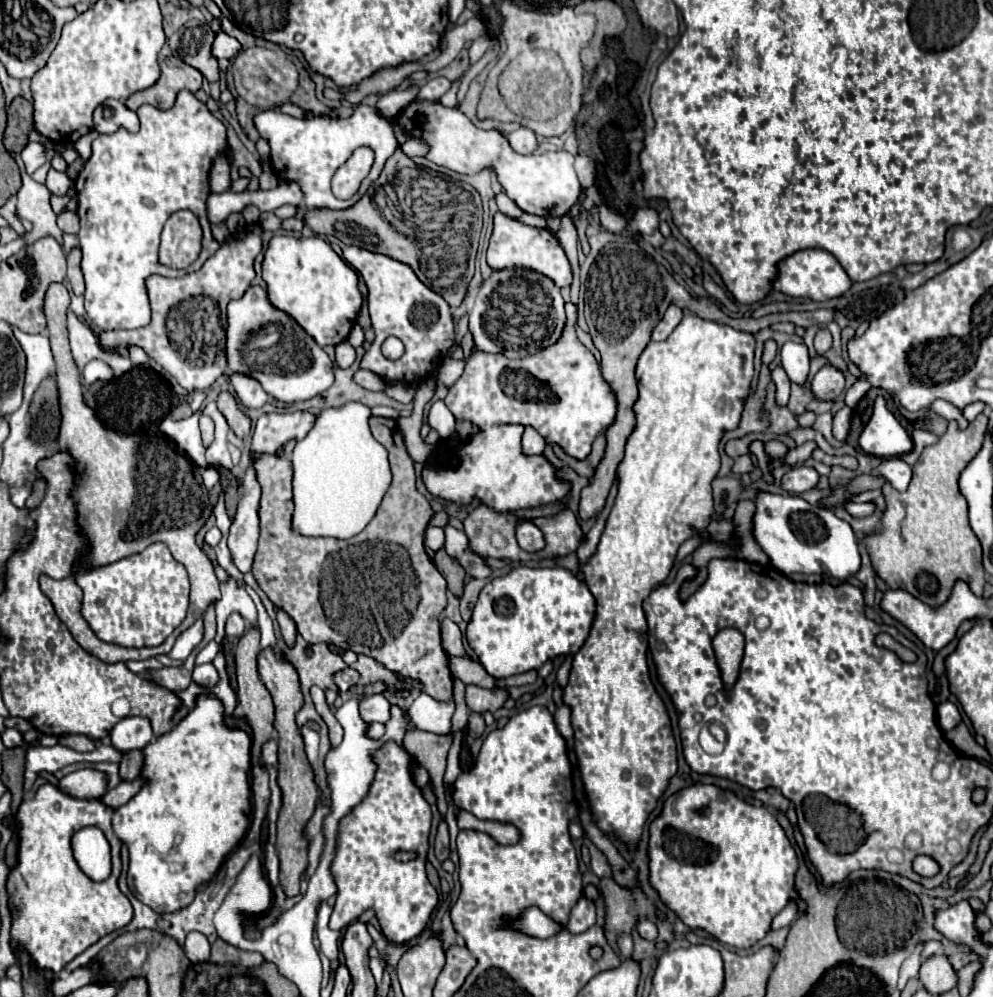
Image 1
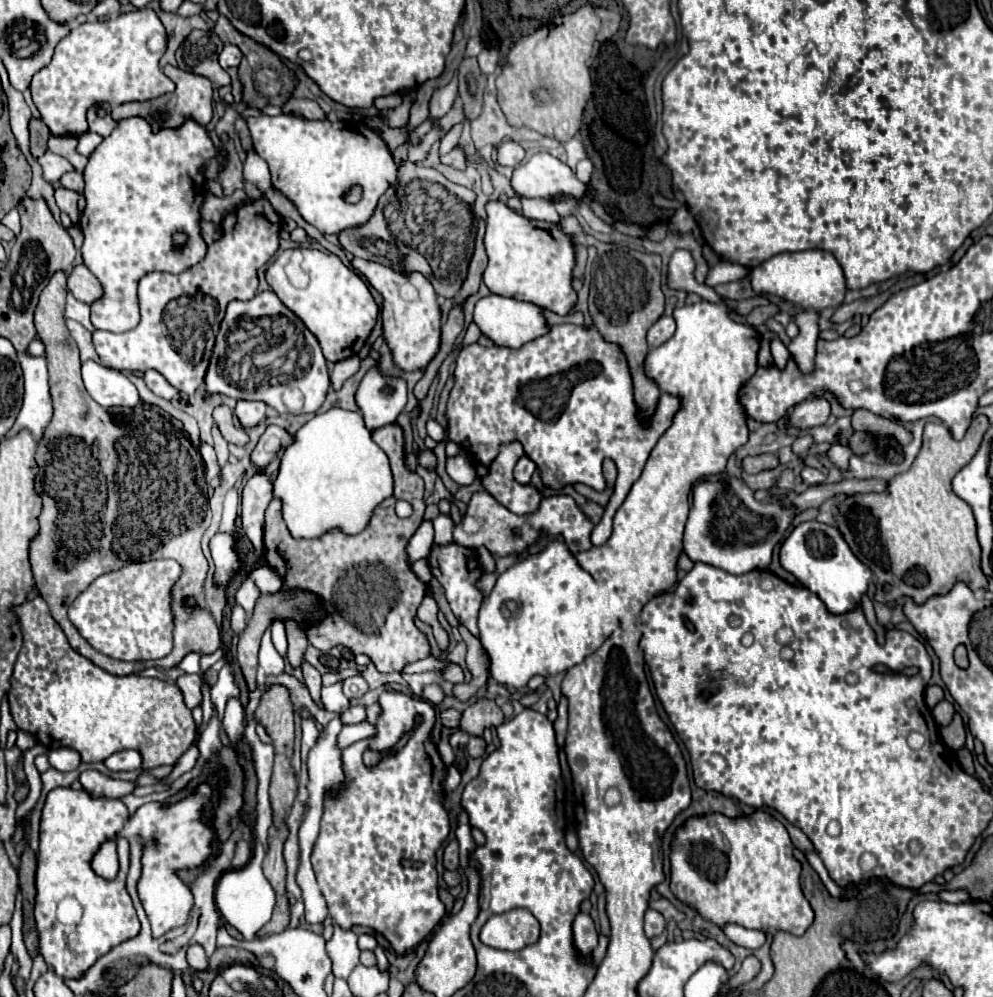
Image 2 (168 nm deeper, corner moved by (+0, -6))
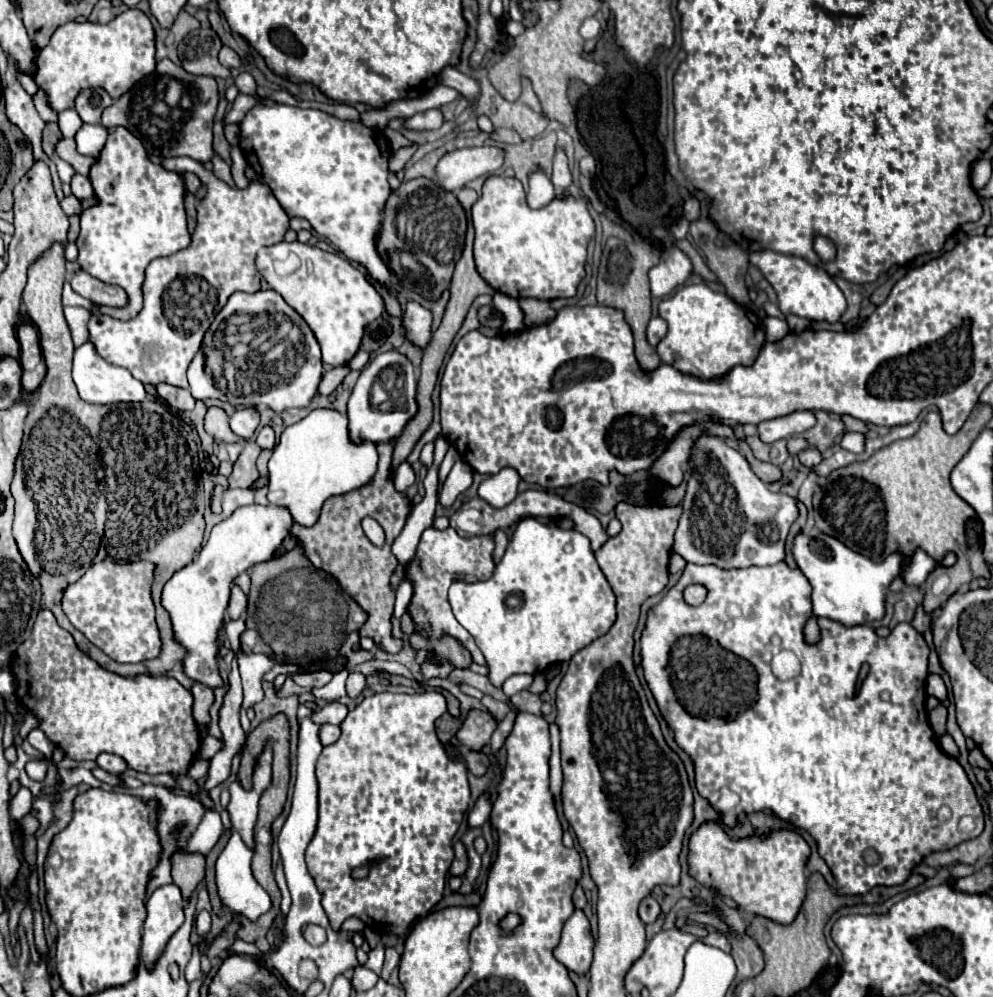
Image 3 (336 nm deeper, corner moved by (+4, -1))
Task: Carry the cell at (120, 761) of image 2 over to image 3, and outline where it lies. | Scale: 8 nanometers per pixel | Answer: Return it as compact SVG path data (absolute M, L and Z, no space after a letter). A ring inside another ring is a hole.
M100 754L96 762L98 762L98 766L100 766L102 770L108 770L108 772L112 772L112 774L122 774L122 772L128 770L126 760L120 758L120 756L116 756L116 754Z

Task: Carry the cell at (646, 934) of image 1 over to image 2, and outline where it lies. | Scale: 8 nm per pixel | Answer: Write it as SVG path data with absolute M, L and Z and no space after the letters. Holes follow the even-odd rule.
M648 909L646 915L644 915L644 931L646 931L646 935L652 939L652 937L660 935L664 931L664 927L666 927L666 919L658 911Z

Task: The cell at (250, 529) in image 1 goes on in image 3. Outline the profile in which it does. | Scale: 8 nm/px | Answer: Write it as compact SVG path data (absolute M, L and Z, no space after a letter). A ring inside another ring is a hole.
M264 426L264 428L258 432L258 436L256 436L256 444L258 444L260 448L268 448L268 450L272 450L274 444L276 444L274 430L272 430L270 426Z

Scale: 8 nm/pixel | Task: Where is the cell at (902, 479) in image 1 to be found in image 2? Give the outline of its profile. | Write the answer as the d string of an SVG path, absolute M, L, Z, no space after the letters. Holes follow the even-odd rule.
M724 475L720 479L706 479L694 487L692 493L692 509L684 529L684 553L696 563L708 563L720 567L732 575L744 575L754 569L766 569L772 561L774 547L784 541L790 523L798 513L808 507L820 507L826 499L836 493L854 495L854 493L870 493L884 491L886 481L882 479L844 479L834 485L814 485L804 493L796 495L790 505L756 501L754 491L736 477Z

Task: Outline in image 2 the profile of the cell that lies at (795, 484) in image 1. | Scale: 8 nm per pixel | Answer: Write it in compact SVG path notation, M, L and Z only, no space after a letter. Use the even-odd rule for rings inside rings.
M814 467L802 469L802 481L808 485L820 485L820 483L824 483L824 479L826 479L826 475L820 469L814 469Z

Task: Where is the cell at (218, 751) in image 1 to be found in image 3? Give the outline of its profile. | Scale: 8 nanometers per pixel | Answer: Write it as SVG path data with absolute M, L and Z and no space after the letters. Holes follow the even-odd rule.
M176 884L160 886L152 892L152 896L146 902L146 920L144 920L144 932L142 932L142 960L144 964L152 966L164 944L168 942L168 936L180 928L184 922L182 912L182 894Z

